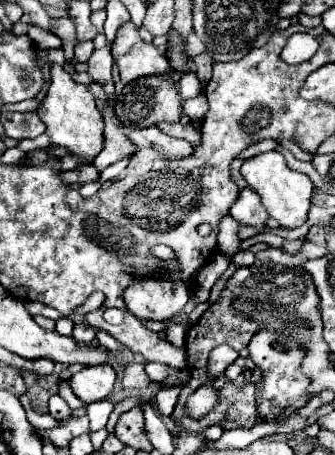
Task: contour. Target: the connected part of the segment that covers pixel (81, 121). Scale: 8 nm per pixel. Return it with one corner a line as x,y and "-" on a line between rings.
52,63
50,67
50,89
46,93
46,99
38,107
38,115
46,123
50,141
54,145
68,147
72,155
84,157
86,163
92,163
94,157
102,151
104,119
96,109
94,95
90,93
88,85
76,83
58,63

